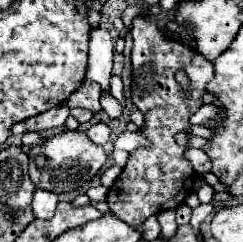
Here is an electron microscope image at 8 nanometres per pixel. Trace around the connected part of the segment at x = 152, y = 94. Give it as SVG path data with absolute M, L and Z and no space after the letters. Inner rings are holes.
M145 16L133 18L133 88L131 100L145 114L147 126L143 132L151 140L151 148L139 148L131 152L127 166L121 176L113 182L107 204L109 210L127 222L129 226L143 224L149 216L159 214L169 208L177 208L185 202L189 192L193 190L195 172L193 166L183 158L185 148L175 142L177 132L189 132L189 116L201 108L201 96L205 94L205 86L213 80L213 62L205 60L195 48L181 44L179 40L167 38L155 22ZM177 70L185 70L189 76L189 92L183 92L181 84L173 82L173 74Z

